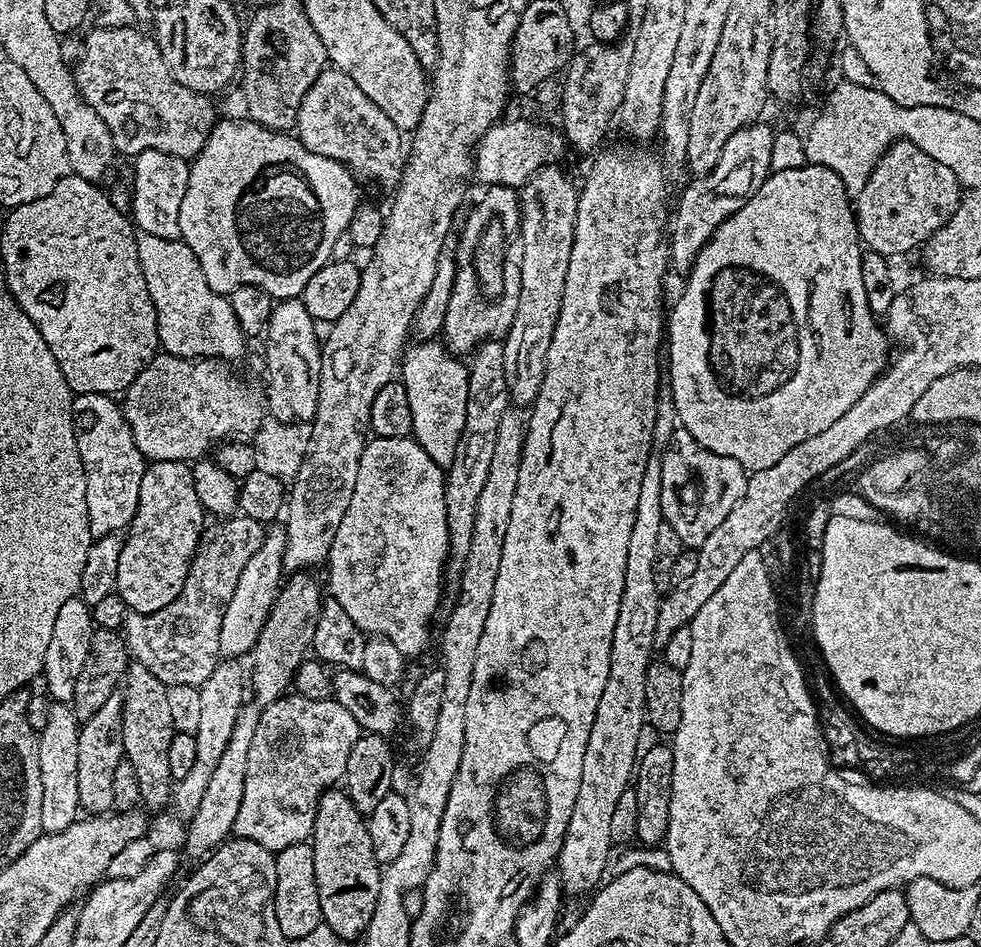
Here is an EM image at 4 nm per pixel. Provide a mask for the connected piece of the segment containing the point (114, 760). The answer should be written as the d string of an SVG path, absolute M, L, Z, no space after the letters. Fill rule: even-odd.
M117 690L88 720L78 734L78 802L88 814L108 814L114 808L114 770L124 761L122 714L124 693Z

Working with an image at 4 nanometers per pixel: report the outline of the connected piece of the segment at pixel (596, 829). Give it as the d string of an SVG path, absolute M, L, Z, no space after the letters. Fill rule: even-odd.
M653 458L648 461L648 469L642 478L638 514L634 516L630 547L626 550L626 582L622 586L618 626L614 626L614 642L610 646L610 674L606 678L606 690L602 690L602 698L598 702L598 714L594 714L590 742L586 742L586 758L582 758L582 786L578 786L578 802L574 802L574 814L570 814L558 861L560 886L568 898L580 896L583 892L591 893L605 879L608 851L614 848L610 821L618 807L618 798L629 791L638 767L638 734L646 722L646 670L654 663L652 648L657 647L656 627L662 585L656 574L656 547L659 531L664 526L662 470L660 460Z

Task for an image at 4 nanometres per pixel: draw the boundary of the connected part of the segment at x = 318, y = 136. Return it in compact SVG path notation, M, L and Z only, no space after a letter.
M329 66L318 77L303 99L295 127L300 128L298 139L306 146L306 150L339 160L351 168L361 181L373 180L392 190L404 177L404 167L410 155L405 129L396 126L382 106L370 102L370 98L362 94L358 82L354 82L348 72L338 67Z

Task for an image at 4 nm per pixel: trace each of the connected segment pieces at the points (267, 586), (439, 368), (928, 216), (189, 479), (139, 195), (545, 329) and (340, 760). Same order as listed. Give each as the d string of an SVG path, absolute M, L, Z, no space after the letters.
M265 531L258 554L254 554L254 558L246 562L246 567L238 578L238 587L234 589L234 595L230 597L230 602L226 606L226 614L222 614L222 631L218 637L221 657L247 657L258 642L258 634L262 634L262 626L266 626L266 618L272 612L276 596L280 593L282 581L286 576L284 551L287 542L287 531Z
M416 342L402 357L402 379L412 414L411 435L434 458L439 468L447 470L454 462L462 430L466 426L468 364L449 352L443 343Z
M897 139L883 149L883 155L869 180L860 193L854 196L856 229L860 231L863 247L869 252L877 252L887 258L904 256L907 252L923 249L928 239L940 228L950 222L962 201L962 185L950 170L950 166L942 166L942 162L934 162L926 150L922 150L914 142Z
M153 460L147 465L142 474L142 487L138 489L138 510L134 514L131 524L126 529L124 536L124 545L122 546L122 555L118 558L118 578L116 579L115 595L120 596L120 600L125 604L128 612L137 612L138 614L154 614L154 610L162 610L162 606L170 606L178 594L182 594L182 586L186 586L186 574L192 565L192 559L196 553L196 547L200 541L200 535L206 527L206 513L202 502L198 502L198 493L194 490L194 474L191 467L182 460Z
M146 150L134 157L134 164L136 164L136 177L132 180L132 212L130 211L130 216L135 227L146 234L154 234L154 238L180 239L178 210L182 210L182 198L186 198L189 161L174 154L162 154L162 150Z
M545 166L539 172L533 173L518 196L522 213L518 240L520 236L520 244L524 247L520 252L520 269L518 269L520 301L518 310L511 317L512 324L510 320L510 327L502 340L508 394L513 405L531 406L536 401L546 370L546 354L554 338L555 326L559 320L566 290L567 270L570 266L570 252L574 246L574 228L578 218L580 194L577 185L572 185L571 178L558 167Z
M285 694L270 702L270 706L260 711L258 730L254 730L254 742L250 742L246 790L242 790L242 807L238 809L238 818L234 818L233 833L239 839L258 842L258 846L273 854L286 850L286 846L305 843L311 837L320 799L343 781L346 758L350 758L350 750L361 735L354 714L350 714L350 710L335 698L311 700L305 696Z

